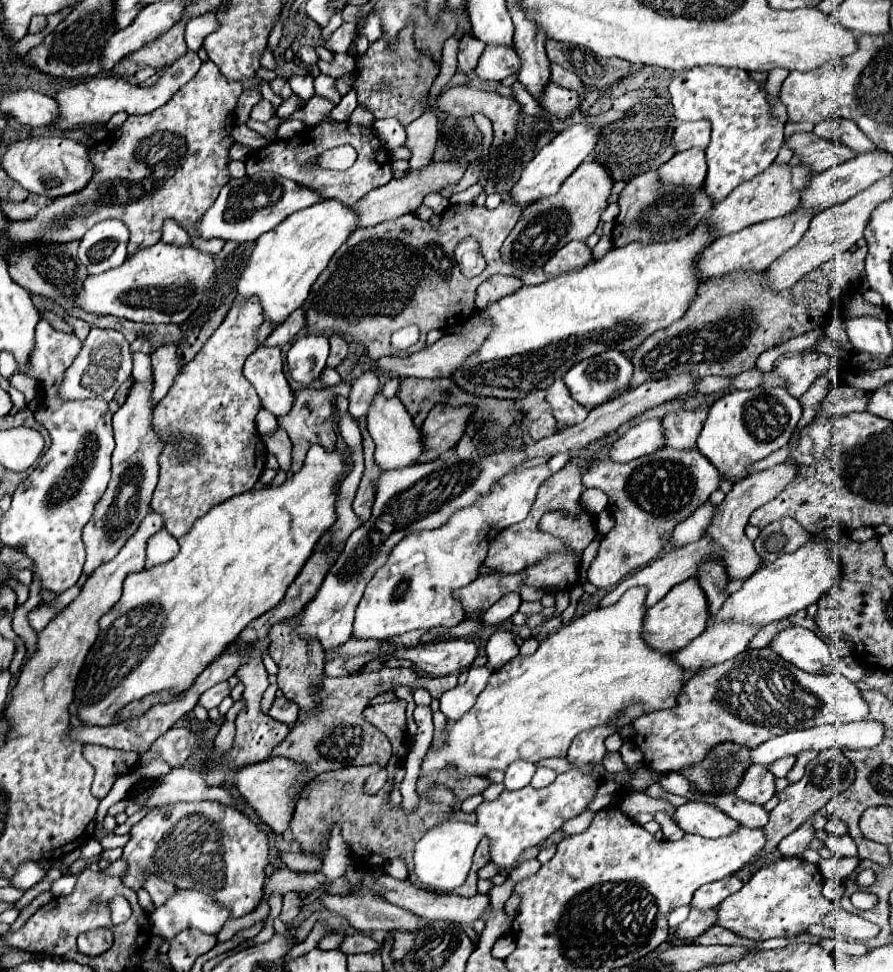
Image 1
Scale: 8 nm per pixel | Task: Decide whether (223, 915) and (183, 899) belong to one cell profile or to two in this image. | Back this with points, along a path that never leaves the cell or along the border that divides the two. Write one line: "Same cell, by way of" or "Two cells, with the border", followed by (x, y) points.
Same cell, by way of (208, 917)

